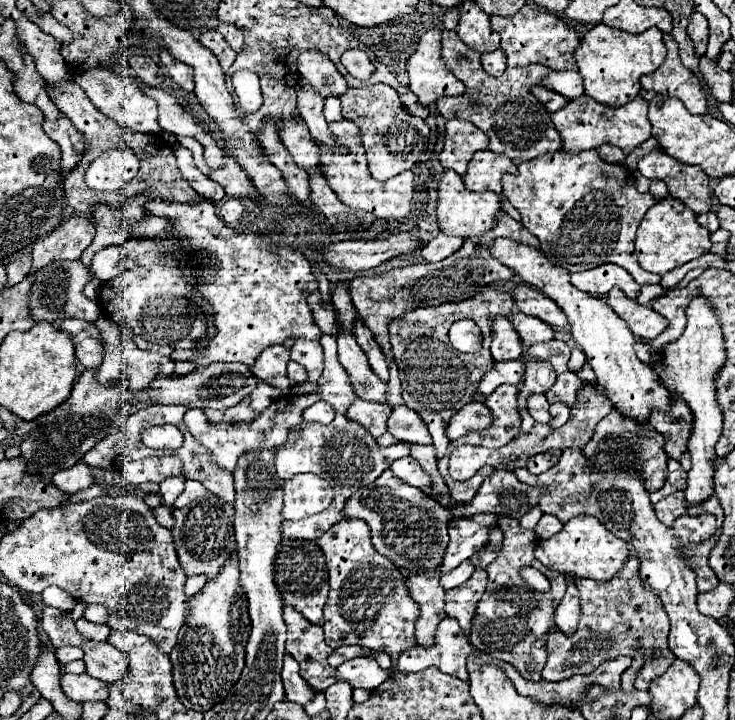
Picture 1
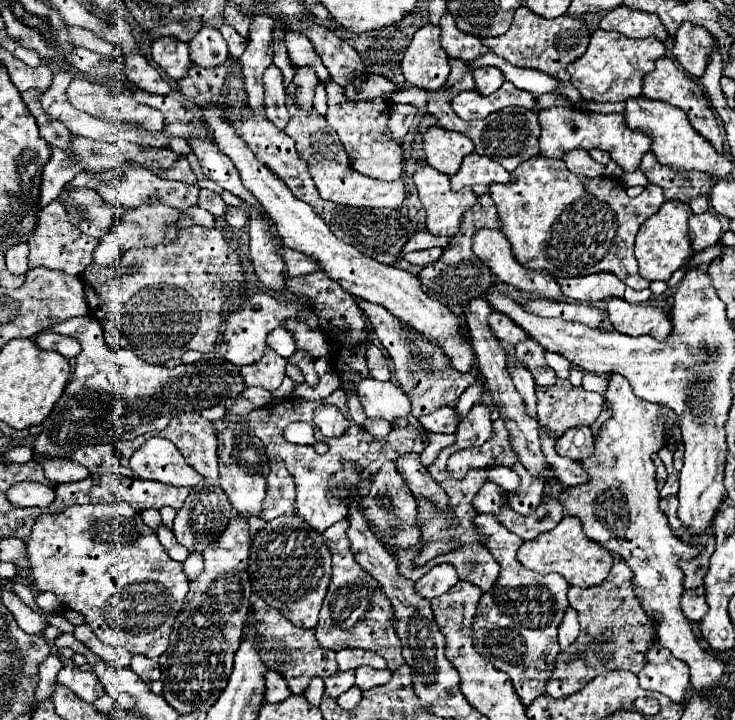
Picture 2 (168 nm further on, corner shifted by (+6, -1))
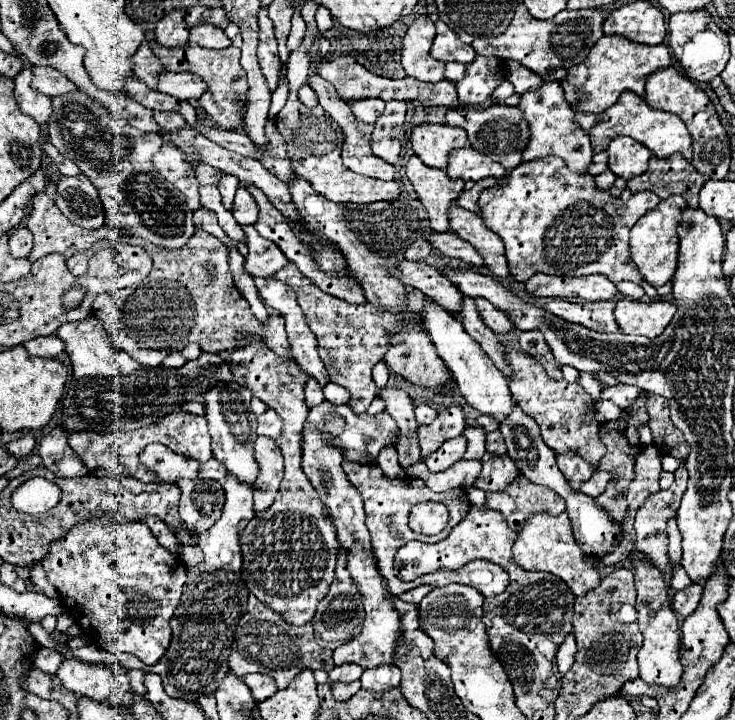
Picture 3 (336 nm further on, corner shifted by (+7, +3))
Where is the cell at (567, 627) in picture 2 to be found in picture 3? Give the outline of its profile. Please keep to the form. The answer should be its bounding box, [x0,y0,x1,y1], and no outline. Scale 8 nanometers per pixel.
[557,635,577,677]

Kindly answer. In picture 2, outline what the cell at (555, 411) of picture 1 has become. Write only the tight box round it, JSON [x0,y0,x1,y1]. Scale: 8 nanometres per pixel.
[538,425,588,485]

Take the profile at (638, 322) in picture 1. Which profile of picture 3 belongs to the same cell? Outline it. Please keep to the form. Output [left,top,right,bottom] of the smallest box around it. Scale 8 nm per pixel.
[615,299,677,339]

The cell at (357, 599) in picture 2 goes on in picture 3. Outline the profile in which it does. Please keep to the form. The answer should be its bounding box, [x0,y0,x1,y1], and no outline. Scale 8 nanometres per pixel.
[313,549,363,645]

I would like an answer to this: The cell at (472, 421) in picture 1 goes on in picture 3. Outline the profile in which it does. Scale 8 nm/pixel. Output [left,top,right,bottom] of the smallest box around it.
[415,403,437,427]

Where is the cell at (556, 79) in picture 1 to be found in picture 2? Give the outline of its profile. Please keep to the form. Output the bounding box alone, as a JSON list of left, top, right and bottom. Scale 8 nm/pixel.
[472,51,562,95]

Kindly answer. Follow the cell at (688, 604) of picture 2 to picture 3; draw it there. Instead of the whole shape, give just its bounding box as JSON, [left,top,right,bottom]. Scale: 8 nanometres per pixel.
[671,585,703,617]

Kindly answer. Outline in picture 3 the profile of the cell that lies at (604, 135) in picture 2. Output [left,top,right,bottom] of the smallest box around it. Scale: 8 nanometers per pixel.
[607,137,653,179]

